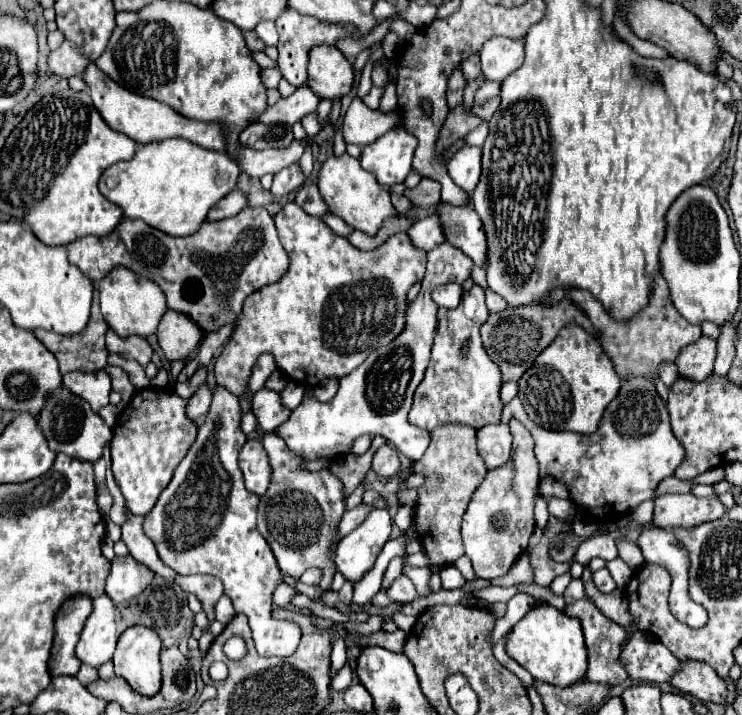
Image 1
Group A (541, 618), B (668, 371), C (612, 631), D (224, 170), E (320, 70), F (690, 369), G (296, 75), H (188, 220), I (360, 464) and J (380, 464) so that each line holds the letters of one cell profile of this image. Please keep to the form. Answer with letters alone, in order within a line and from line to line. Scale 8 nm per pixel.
A
B
C
D H
E
F
G
I
J

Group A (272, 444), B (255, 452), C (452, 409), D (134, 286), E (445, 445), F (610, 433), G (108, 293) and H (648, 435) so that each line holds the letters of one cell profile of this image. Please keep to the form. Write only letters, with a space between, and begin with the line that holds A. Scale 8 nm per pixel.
A
B
C
D G
E
F H

